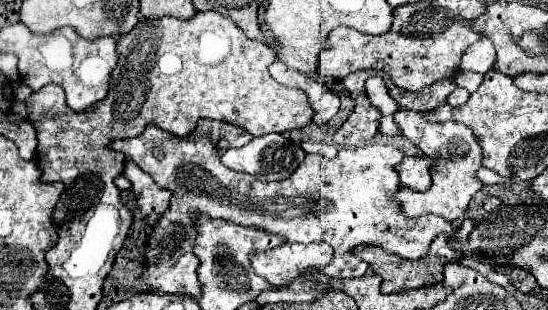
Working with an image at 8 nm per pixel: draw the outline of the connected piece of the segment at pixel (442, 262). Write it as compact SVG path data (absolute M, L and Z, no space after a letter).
M438 236L432 246L430 252L424 258L418 260L406 260L406 258L398 258L396 254L390 254L378 246L368 246L366 248L366 262L372 266L372 270L376 274L380 274L382 280L382 292L384 294L394 294L394 292L406 292L406 290L416 290L416 288L426 288L426 286L436 286L442 282L444 278L444 266L450 262L448 254L452 254L452 248L446 248L446 240L442 236Z

